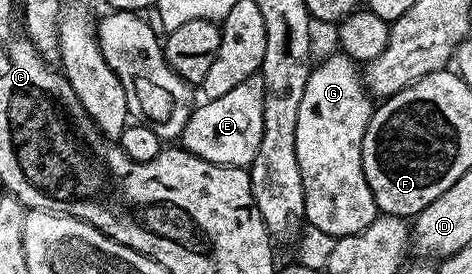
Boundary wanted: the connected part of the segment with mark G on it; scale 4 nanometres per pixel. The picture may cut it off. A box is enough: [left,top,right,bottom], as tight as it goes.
[296,53,379,237]

